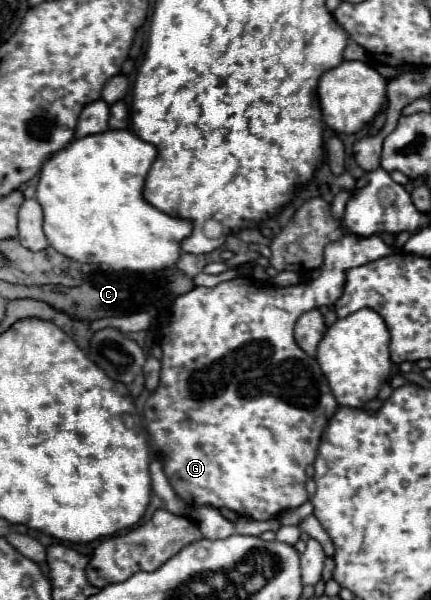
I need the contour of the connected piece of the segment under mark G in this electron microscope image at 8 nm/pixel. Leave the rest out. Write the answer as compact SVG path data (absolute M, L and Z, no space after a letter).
M347 233L341 239L337 239L337 241L333 241L331 245L325 247L323 271L313 281L299 283L299 285L293 285L293 287L279 287L279 285L273 285L273 283L253 281L251 277L235 277L235 279L223 281L215 287L193 287L191 291L183 293L181 297L175 297L169 313L159 313L159 315L153 317L151 329L157 329L157 333L159 333L159 345L161 345L161 351L163 351L163 359L161 359L163 367L161 367L159 387L145 403L145 423L147 423L151 449L153 449L153 453L161 455L163 471L165 471L171 487L175 489L175 493L183 501L187 501L193 507L199 507L199 505L227 507L227 509L231 509L231 511L235 511L243 517L249 517L249 519L255 519L255 521L269 521L269 519L279 517L285 511L293 511L293 509L301 507L309 499L307 491L305 491L305 479L307 479L305 467L315 459L321 431L325 429L333 411L337 411L337 401L335 401L329 385L323 385L323 373L319 369L319 363L297 347L297 343L293 339L293 327L303 313L317 309L317 307L323 307L323 305L333 305L341 297L343 283L345 283L345 269L365 265L369 261L381 259L381 257L391 255L391 253L393 253L393 247L385 245L379 235L357 237L357 235Z

